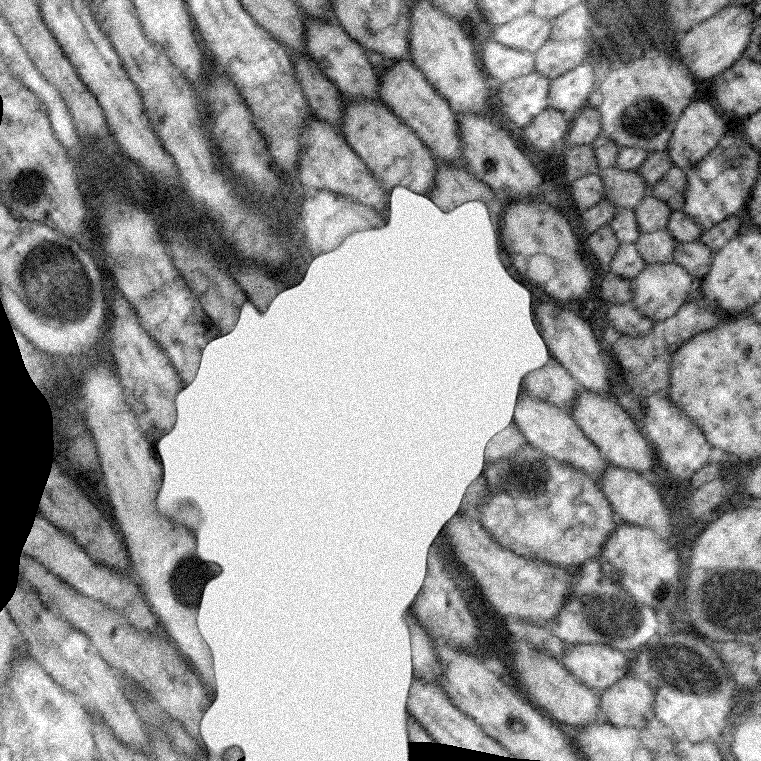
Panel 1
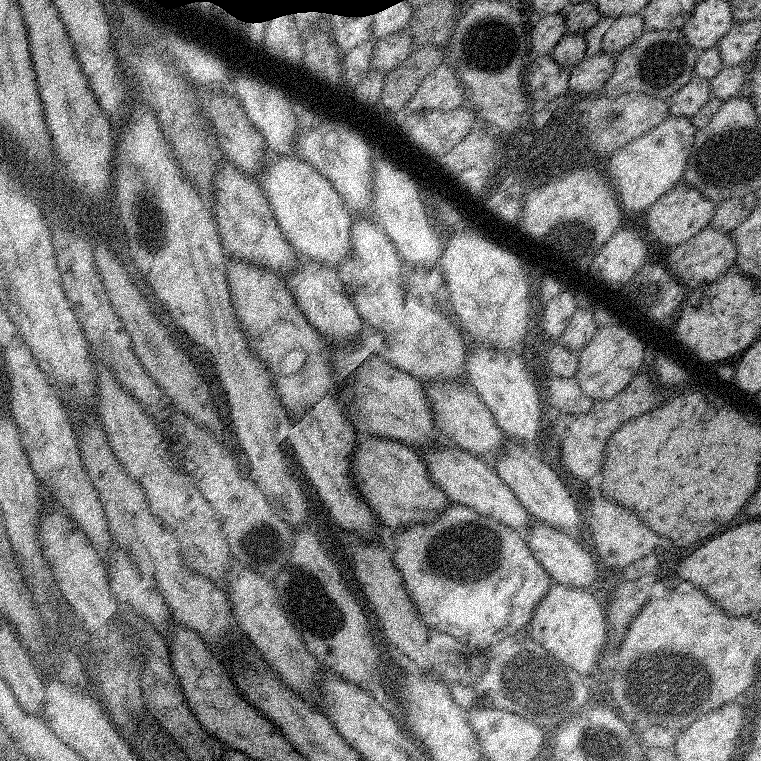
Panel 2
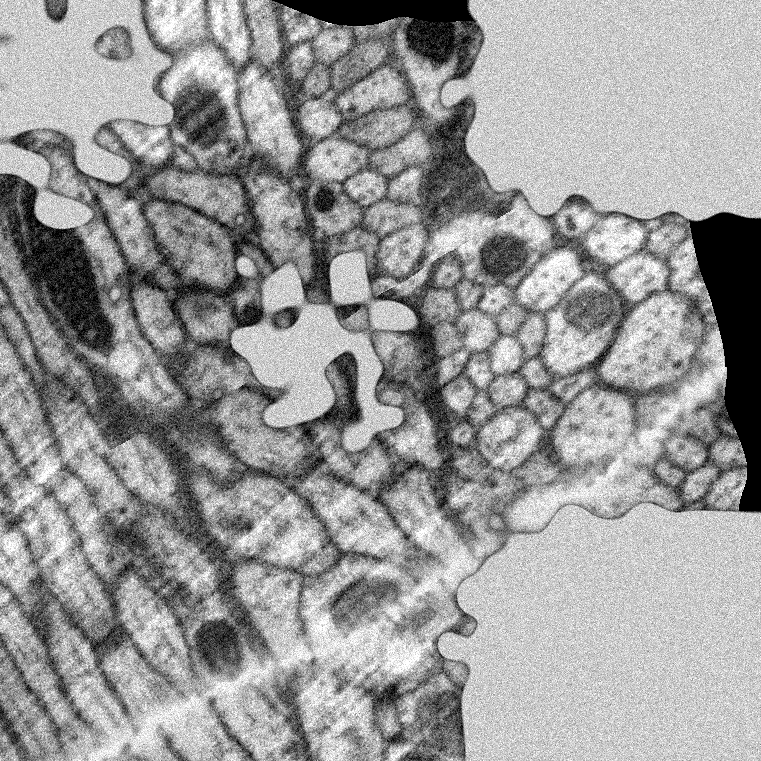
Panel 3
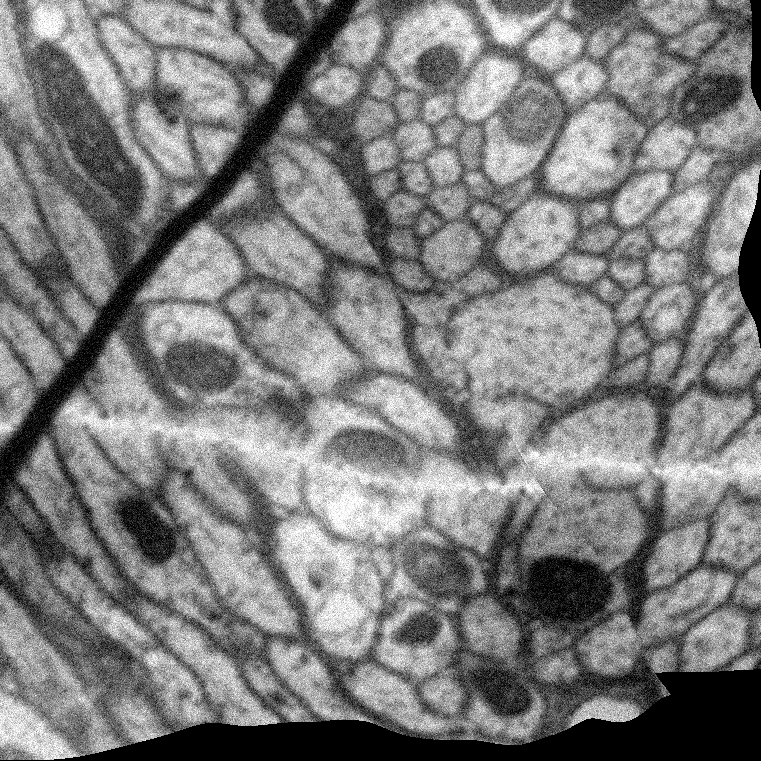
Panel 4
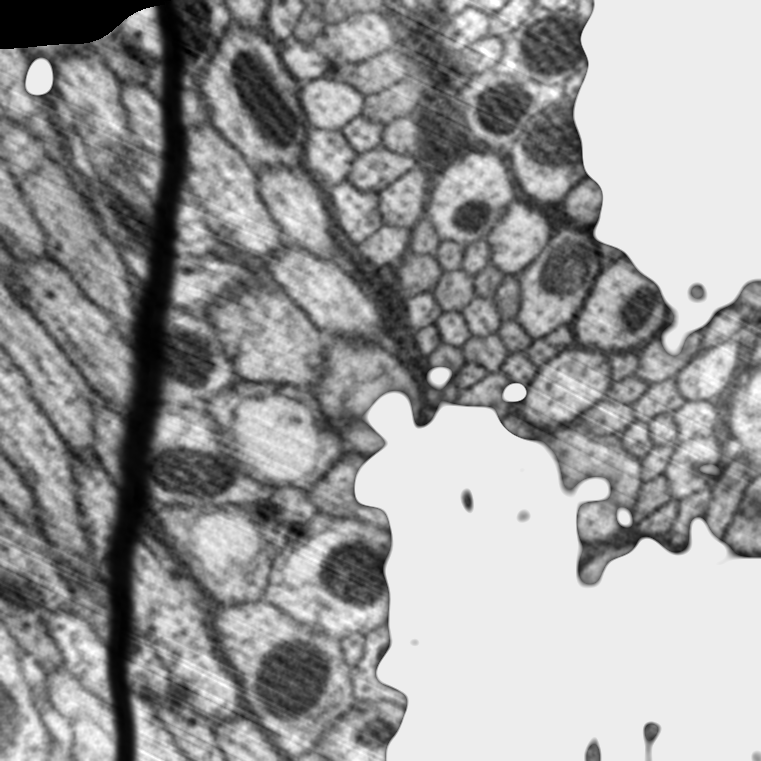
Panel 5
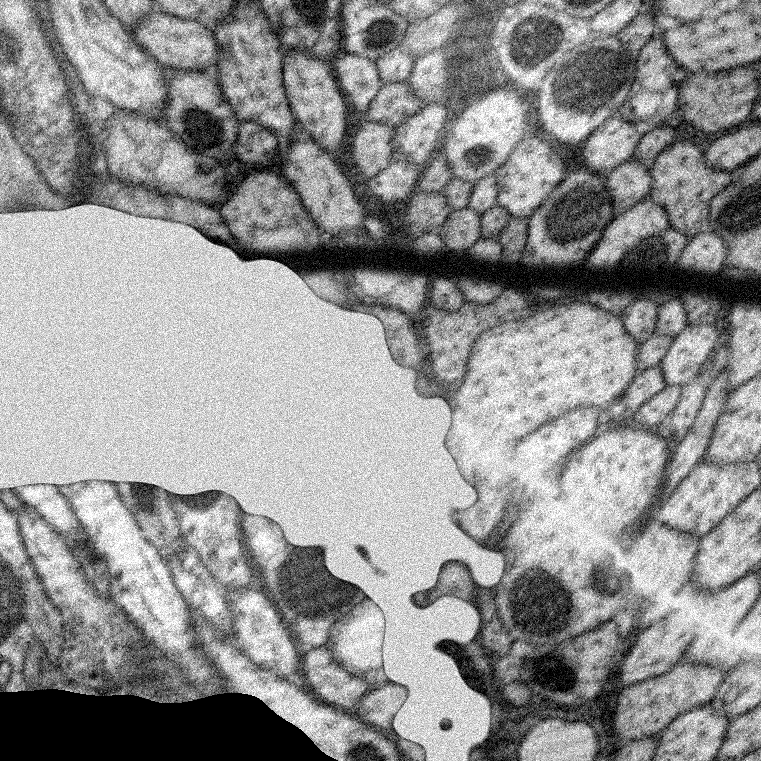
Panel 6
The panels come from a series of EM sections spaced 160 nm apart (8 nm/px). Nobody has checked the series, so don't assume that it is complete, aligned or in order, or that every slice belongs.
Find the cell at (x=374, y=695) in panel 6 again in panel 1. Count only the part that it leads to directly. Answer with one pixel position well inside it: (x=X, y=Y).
(x=629, y=704)

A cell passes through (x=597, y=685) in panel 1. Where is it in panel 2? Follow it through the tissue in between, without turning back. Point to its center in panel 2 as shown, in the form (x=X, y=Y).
(x=509, y=743)

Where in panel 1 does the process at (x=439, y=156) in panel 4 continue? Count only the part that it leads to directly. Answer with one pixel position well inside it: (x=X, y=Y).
(x=652, y=215)

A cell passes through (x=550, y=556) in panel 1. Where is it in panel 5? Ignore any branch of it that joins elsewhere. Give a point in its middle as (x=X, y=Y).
(x=339, y=578)

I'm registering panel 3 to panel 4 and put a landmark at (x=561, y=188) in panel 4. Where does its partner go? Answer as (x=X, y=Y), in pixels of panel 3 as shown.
(x=606, y=385)

